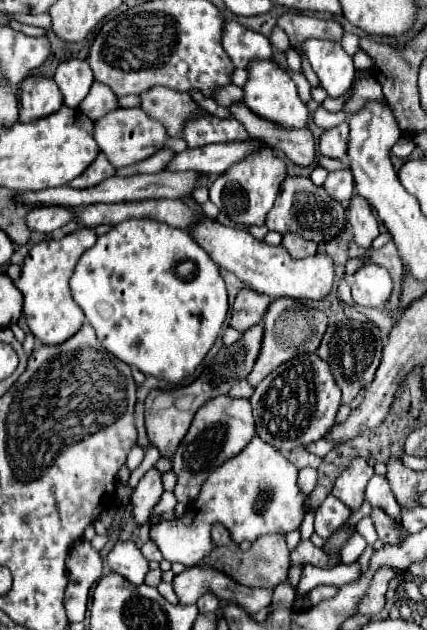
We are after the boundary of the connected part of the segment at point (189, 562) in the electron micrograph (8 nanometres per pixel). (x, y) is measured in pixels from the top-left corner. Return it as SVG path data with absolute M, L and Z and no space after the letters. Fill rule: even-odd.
M254 437L242 453L224 461L204 481L200 495L194 499L194 517L180 517L176 521L164 521L150 529L150 537L156 541L160 553L170 563L182 563L186 567L196 565L210 554L212 523L222 523L236 545L242 541L256 541L262 535L278 533L286 535L298 531L308 509L308 495L298 487L298 469L272 445L266 445L260 437ZM272 487L272 495L262 497L262 489ZM262 497L262 509L256 501Z

